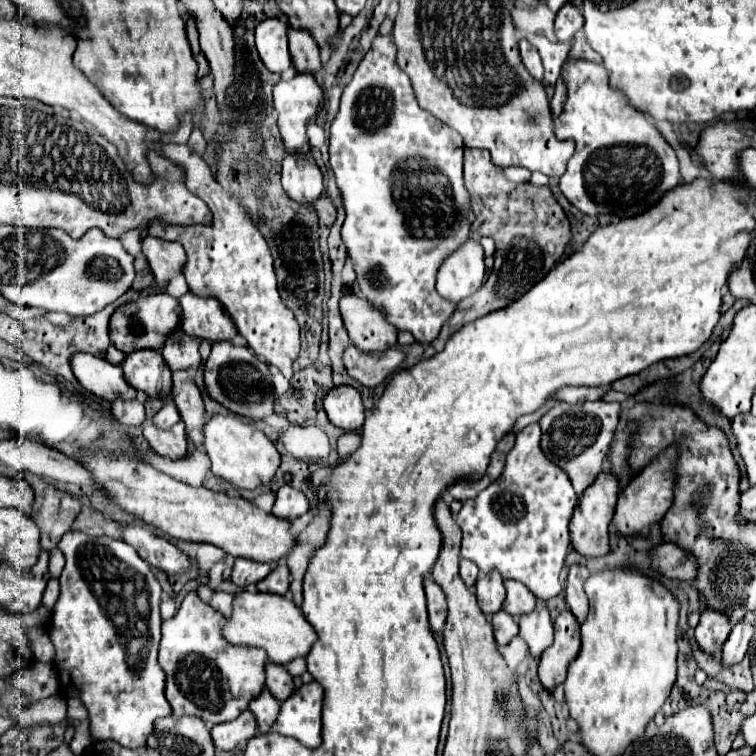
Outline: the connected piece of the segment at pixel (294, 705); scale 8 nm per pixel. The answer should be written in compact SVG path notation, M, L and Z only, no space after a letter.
M317 681L301 685L281 705L275 721L277 733L301 741L305 747L321 745L321 703L323 687Z

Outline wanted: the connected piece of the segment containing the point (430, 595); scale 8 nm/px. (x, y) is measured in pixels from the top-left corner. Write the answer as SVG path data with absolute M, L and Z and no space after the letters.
M425 575L425 595L427 595L427 609L429 609L429 625L435 633L439 633L447 619L447 601L441 591L441 587L431 579L431 575Z

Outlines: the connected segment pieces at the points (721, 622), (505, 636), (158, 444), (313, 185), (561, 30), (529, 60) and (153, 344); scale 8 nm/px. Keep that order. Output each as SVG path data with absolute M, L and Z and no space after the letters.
M703 611L701 613L701 621L695 627L695 639L699 643L699 647L703 647L703 651L707 653L717 653L719 647L727 641L727 635L731 633L733 623L731 619L727 619L727 615L723 615L721 611Z
M497 611L493 615L493 631L495 631L495 641L497 645L507 645L519 631L515 619L511 615L507 615L507 611Z
M145 421L143 435L149 441L151 449L155 453L169 457L169 459L183 459L187 453L187 439L185 439L185 427L183 421L175 423L175 429L159 429L153 421Z
M289 153L283 159L281 183L285 193L297 203L311 203L323 191L323 175L303 153Z
M571 3L563 5L557 11L557 17L555 17L555 35L557 35L559 41L571 41L581 27L583 27L583 15Z
M521 39L519 41L519 53L521 53L521 59L523 59L523 65L527 67L527 71L535 77L535 79L543 79L543 65L541 65L541 57L539 57L539 51L527 41L527 39Z
M153 293L115 309L109 323L109 337L119 351L131 353L139 349L161 349L171 331L177 329L179 329L179 301L167 293Z

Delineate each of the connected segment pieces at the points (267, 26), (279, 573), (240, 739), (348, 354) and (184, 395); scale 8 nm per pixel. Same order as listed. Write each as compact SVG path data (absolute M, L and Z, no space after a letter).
M265 19L255 29L255 43L261 61L273 73L283 73L289 69L291 53L287 47L287 23L279 19Z
M281 561L271 575L267 575L267 579L263 579L259 585L259 591L267 591L267 593L275 593L275 595L285 595L289 589L289 567Z
M243 711L239 719L233 719L231 723L219 723L219 727L211 729L211 737L217 749L231 751L241 743L247 743L255 735L257 723L251 711Z
M349 347L343 353L343 363L347 373L365 387L381 385L389 375L397 371L397 367L403 361L405 353L397 347L383 353L375 353L375 359L361 359L361 351L357 347Z
M187 371L173 373L173 401L179 407L179 413L181 413L181 419L185 421L187 431L201 429L205 425L201 391Z

